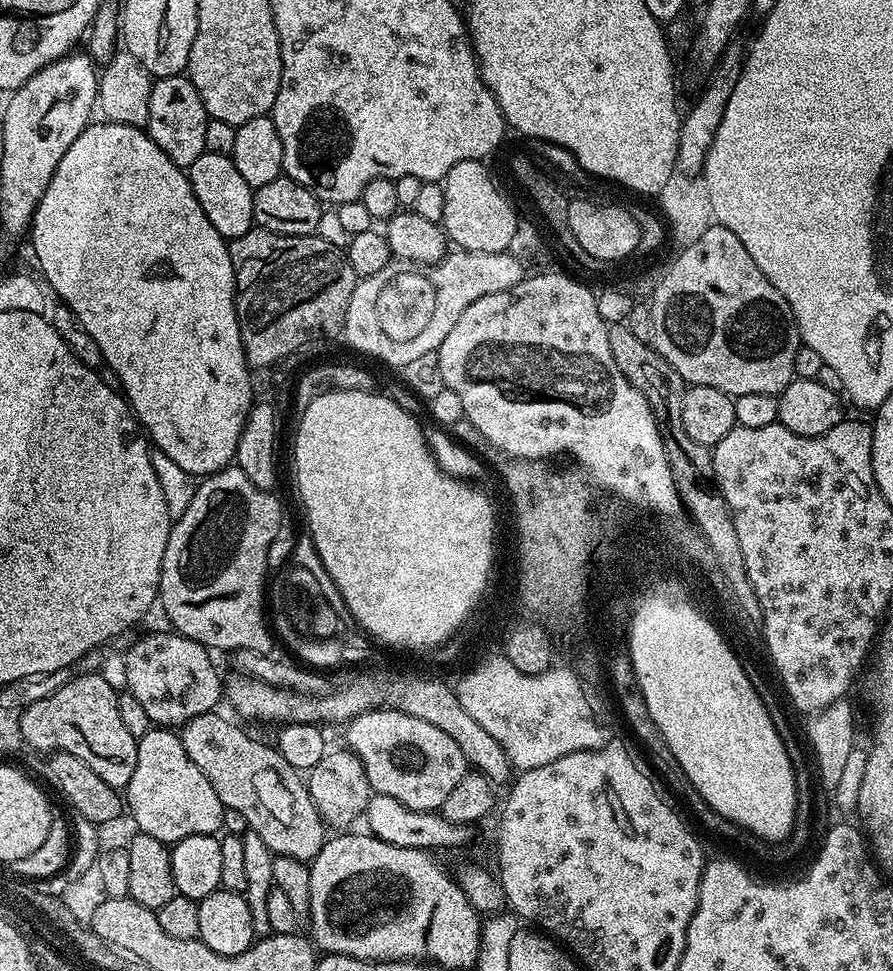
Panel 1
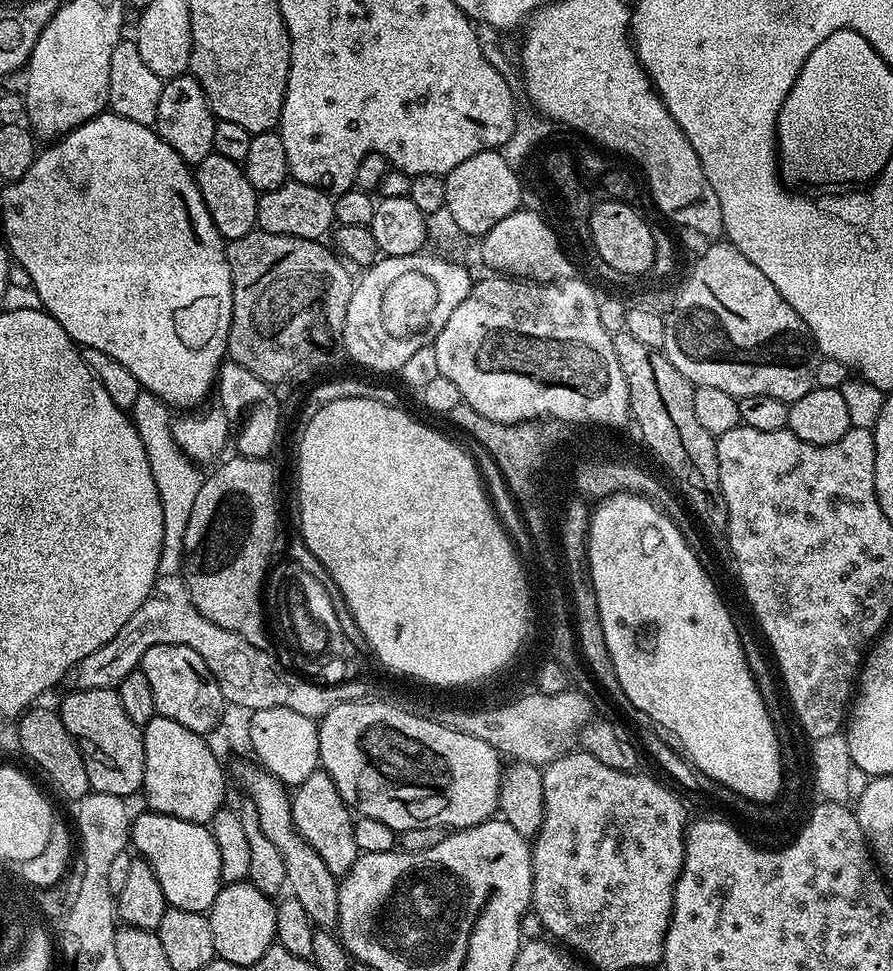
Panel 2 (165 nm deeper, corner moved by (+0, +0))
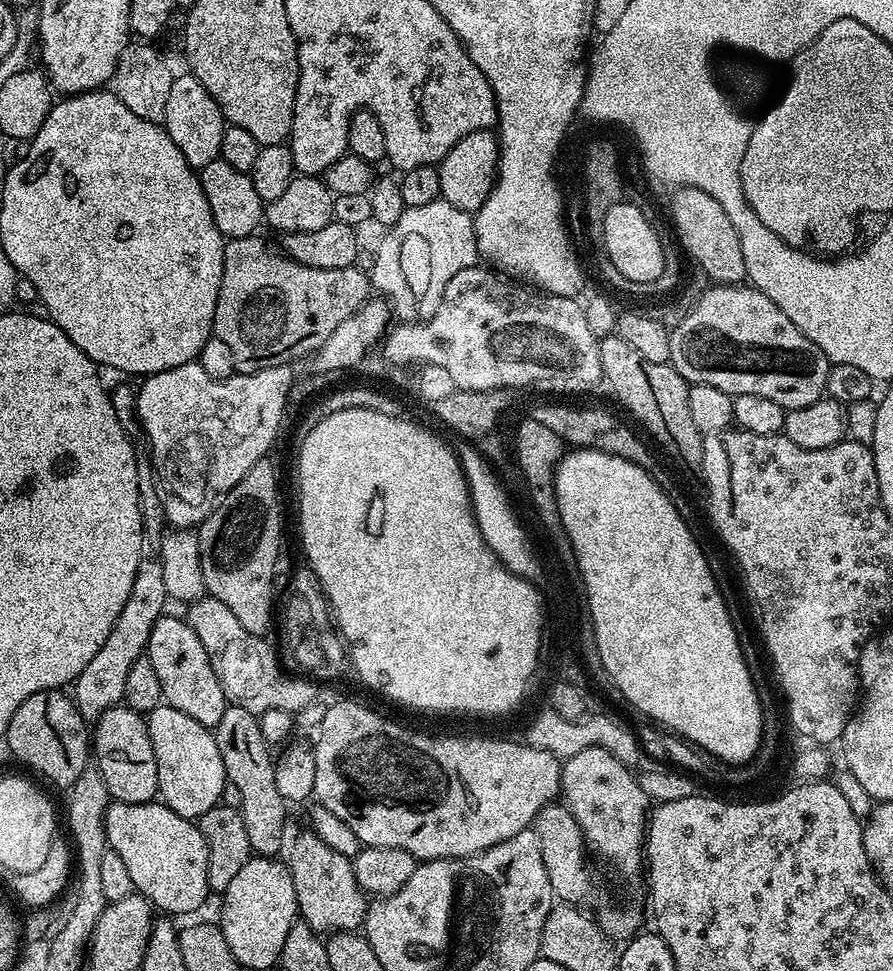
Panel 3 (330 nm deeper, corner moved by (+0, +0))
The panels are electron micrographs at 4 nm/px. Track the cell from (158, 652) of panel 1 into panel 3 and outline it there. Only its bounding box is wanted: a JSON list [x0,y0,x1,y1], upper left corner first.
[146,614,230,729]

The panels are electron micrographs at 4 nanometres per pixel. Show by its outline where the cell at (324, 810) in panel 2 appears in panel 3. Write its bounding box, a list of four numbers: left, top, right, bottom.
[286,830,369,934]

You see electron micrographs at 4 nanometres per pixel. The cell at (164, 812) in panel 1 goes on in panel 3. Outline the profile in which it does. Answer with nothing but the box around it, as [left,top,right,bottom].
[146,703,226,822]

